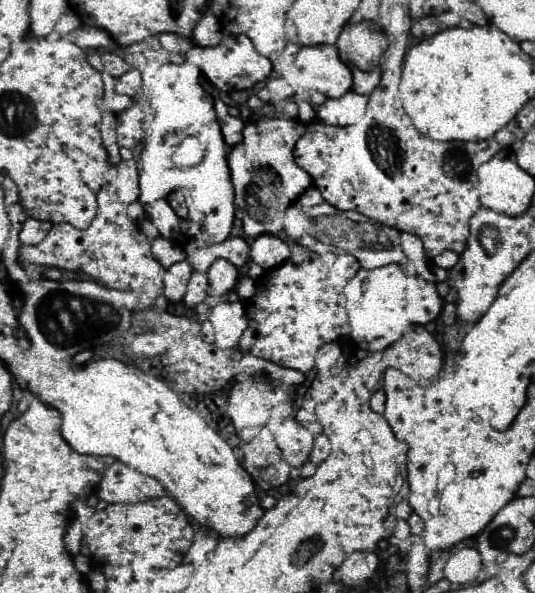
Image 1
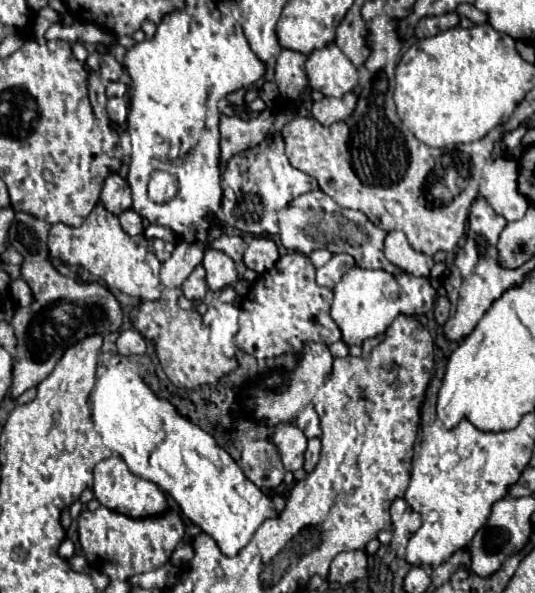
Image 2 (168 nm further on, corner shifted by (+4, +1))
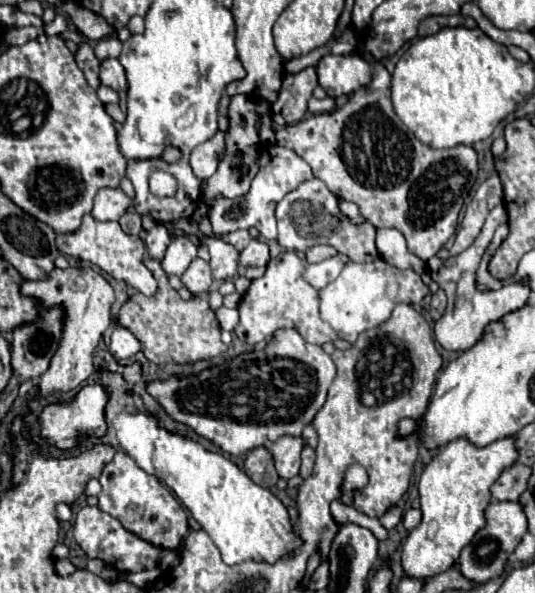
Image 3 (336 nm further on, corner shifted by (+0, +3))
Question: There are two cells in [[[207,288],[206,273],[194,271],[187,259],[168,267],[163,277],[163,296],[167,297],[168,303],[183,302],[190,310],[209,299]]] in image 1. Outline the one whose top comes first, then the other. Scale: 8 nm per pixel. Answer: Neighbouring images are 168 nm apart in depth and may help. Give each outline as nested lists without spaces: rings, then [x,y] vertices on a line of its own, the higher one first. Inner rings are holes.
[[[187,259],[166,269],[163,277],[163,296],[167,297],[168,303],[183,302],[192,272],[194,269]]]
[[[197,271],[192,272],[192,276],[188,281],[186,294],[183,298],[183,303],[190,310],[194,310],[198,303],[208,300],[206,289],[208,288],[208,277],[206,273],[200,273]]]

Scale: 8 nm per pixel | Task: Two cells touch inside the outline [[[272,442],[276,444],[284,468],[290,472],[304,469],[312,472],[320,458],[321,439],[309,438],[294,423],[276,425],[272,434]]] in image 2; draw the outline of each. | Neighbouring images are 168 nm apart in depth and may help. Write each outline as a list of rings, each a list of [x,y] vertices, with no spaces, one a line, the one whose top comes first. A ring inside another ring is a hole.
[[[296,424],[276,425],[271,440],[278,448],[285,470],[294,473],[298,469],[303,469],[304,453],[309,439]]]
[[[309,438],[306,452],[304,453],[304,465],[303,469],[307,473],[312,472],[318,459],[320,458],[321,451],[321,439],[320,438]]]

